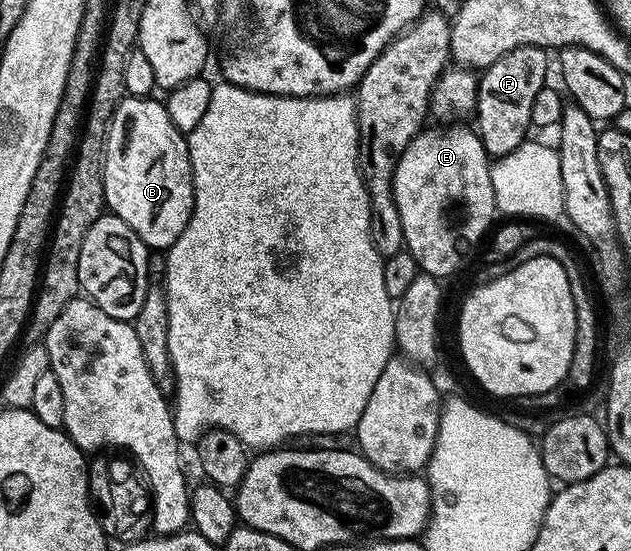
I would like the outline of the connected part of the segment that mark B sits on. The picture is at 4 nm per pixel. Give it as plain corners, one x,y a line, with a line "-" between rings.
124,97
111,115
103,144
103,188
105,207
110,214
121,217
148,249
169,249
185,233
195,204
195,186
187,136
169,121
169,113
155,97

